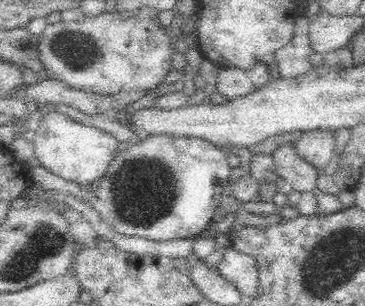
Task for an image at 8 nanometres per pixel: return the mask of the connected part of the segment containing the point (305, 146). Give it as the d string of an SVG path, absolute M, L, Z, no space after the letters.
M333 130L303 132L294 142L295 153L317 169L323 169L335 155Z

